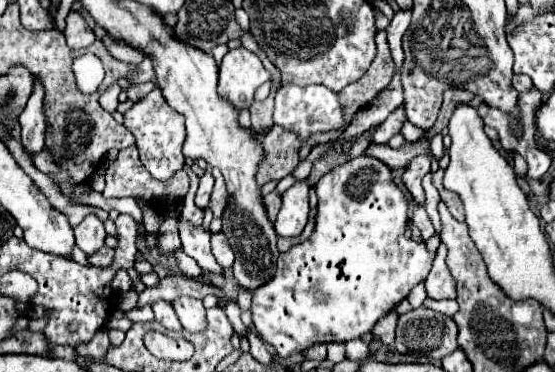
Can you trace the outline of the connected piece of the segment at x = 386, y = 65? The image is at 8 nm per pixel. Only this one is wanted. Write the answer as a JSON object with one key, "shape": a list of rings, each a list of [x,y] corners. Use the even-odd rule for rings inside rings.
{"shape":[[[380,32],[376,36],[376,44],[378,44],[378,54],[368,66],[368,70],[364,72],[364,76],[358,82],[340,90],[340,100],[344,100],[344,112],[348,112],[348,124],[352,122],[354,114],[360,108],[368,106],[370,100],[374,100],[384,88],[388,88],[396,72],[396,66],[392,62],[390,48],[386,42],[386,32]]]}

